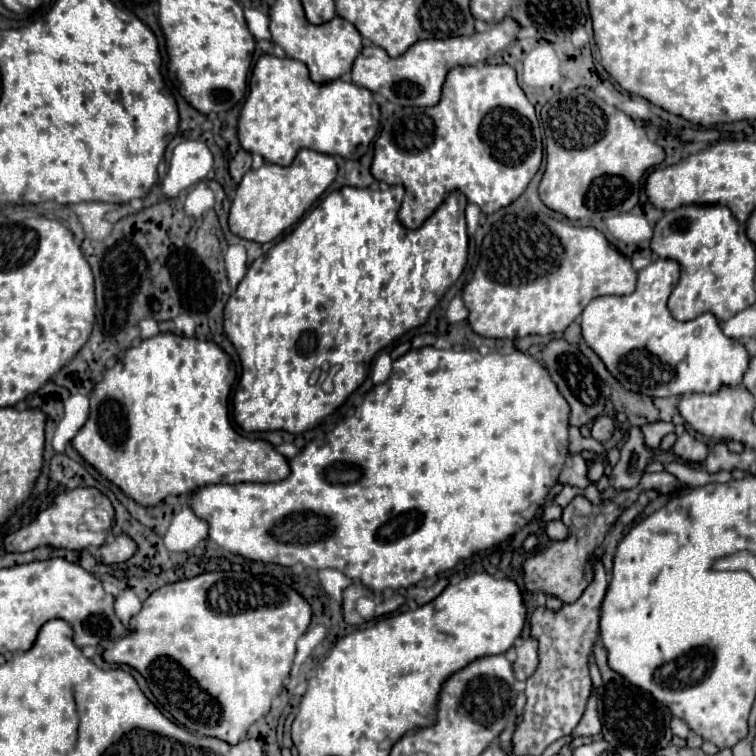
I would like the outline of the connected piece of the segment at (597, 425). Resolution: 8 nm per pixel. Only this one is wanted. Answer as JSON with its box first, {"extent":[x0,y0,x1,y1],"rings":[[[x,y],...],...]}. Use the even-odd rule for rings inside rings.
{"extent":[592,416,614,444],"rings":[[[600,416],[592,424],[592,438],[598,440],[598,442],[602,442],[602,444],[606,444],[610,440],[612,432],[614,432],[614,420],[608,418],[608,416]]]}

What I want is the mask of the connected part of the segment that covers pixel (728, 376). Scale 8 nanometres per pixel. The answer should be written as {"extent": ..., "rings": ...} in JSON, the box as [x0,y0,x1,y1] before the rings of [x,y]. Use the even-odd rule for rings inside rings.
{"extent":[582,260,750,398],"rings":[[[656,260],[650,266],[642,268],[638,272],[638,288],[634,294],[628,296],[598,296],[594,298],[582,312],[582,336],[584,342],[600,356],[600,360],[606,364],[610,374],[626,388],[644,396],[652,398],[668,398],[668,396],[680,396],[688,392],[704,392],[714,394],[722,386],[740,386],[744,372],[750,364],[748,350],[734,338],[728,338],[722,328],[720,320],[712,314],[700,314],[696,320],[690,322],[678,322],[668,306],[666,300],[676,286],[680,276],[680,266],[676,260]],[[698,332],[696,348],[690,350],[690,340]]]}

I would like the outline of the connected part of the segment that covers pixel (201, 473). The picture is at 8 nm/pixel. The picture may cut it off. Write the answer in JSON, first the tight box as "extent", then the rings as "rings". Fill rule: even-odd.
{"extent":[72,334,290,506],"rings":[[[158,334],[154,338],[142,340],[140,346],[126,350],[124,358],[120,358],[114,368],[106,370],[102,382],[96,384],[94,392],[90,394],[90,418],[80,428],[76,438],[72,440],[72,446],[106,480],[116,484],[128,498],[136,500],[142,506],[158,506],[168,496],[192,494],[194,490],[198,490],[202,486],[208,486],[208,484],[220,484],[220,482],[228,482],[228,484],[236,484],[236,482],[280,482],[280,480],[288,478],[288,474],[290,474],[288,460],[270,442],[266,442],[266,440],[248,440],[248,438],[238,434],[231,425],[228,399],[237,382],[238,376],[236,374],[232,358],[222,348],[218,348],[214,342],[198,342],[196,338],[174,336],[174,334]]]}

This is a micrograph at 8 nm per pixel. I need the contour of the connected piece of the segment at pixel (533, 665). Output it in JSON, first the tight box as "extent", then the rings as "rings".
{"extent":[514,638,538,680],"rings":[[[534,638],[524,640],[518,648],[516,648],[516,662],[514,662],[514,672],[518,680],[526,680],[530,678],[536,668],[538,668],[538,642]]]}

